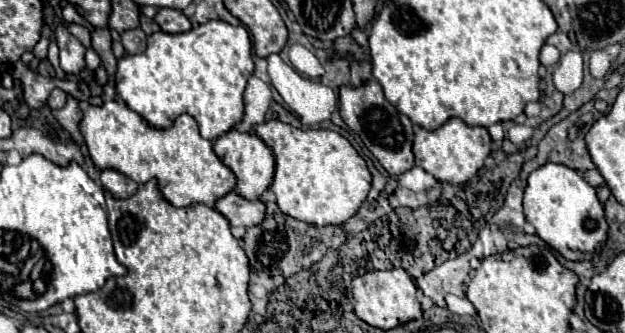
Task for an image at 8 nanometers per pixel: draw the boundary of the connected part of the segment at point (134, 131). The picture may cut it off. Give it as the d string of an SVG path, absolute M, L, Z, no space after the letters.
M110 100L102 108L86 108L80 122L80 132L98 170L114 168L138 184L156 178L160 192L174 206L204 204L212 208L218 198L236 188L234 172L214 154L212 142L200 136L198 124L190 114L182 114L176 118L174 126L158 130L148 126L128 106Z

